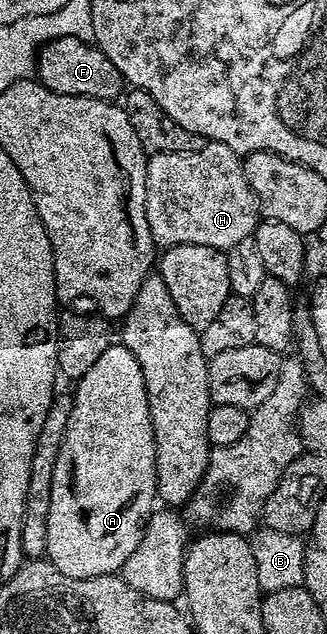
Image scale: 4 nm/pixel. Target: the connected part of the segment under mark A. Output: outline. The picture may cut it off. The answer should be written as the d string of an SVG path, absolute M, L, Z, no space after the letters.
M111 343L108 351L84 371L82 377L77 378L75 389L72 389L74 406L72 415L68 419L68 427L64 431L64 439L60 443L60 455L56 459L56 471L52 471L52 503L48 507L48 547L46 557L60 571L60 575L68 575L72 579L88 579L89 577L103 577L109 573L117 574L122 565L136 551L142 538L142 530L146 528L151 513L156 509L158 484L156 483L156 443L152 431L150 418L150 404L148 391L144 387L144 371L140 371L140 363L136 363L136 355L128 351L128 347L121 343Z

